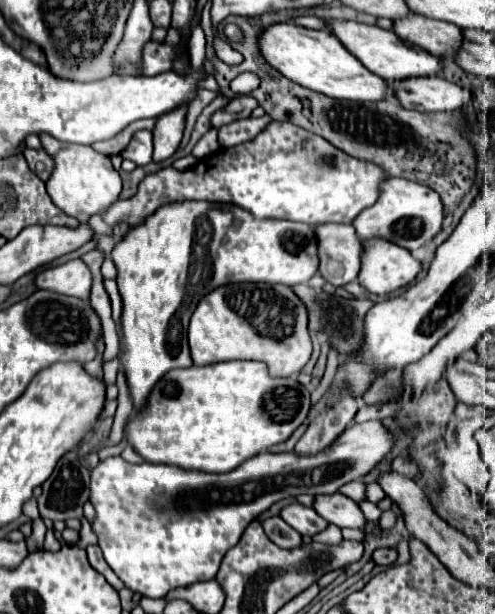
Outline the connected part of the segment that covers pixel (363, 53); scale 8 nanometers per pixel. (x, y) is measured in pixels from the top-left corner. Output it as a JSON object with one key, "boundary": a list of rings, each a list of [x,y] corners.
{"boundary":[[[329,19],[327,25],[329,25],[329,31],[337,39],[341,39],[343,47],[353,51],[353,55],[371,73],[379,75],[385,81],[397,81],[397,79],[407,79],[407,77],[427,77],[427,75],[437,75],[441,71],[437,57],[429,55],[427,51],[419,47],[413,47],[411,43],[405,43],[393,31],[385,31],[377,25],[363,25],[363,23],[345,21],[345,19]]]}

